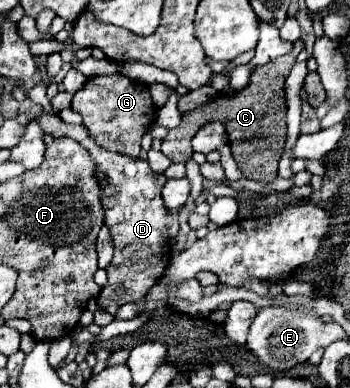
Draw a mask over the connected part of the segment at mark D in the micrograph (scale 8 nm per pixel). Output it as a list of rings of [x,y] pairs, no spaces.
[[[41,113],[39,123],[51,137],[71,137],[81,143],[95,161],[95,175],[101,183],[101,199],[111,199],[111,207],[105,209],[105,225],[111,231],[115,243],[115,255],[107,267],[107,285],[99,293],[97,303],[101,309],[115,309],[125,303],[133,303],[147,295],[147,291],[163,277],[169,259],[171,243],[167,237],[167,207],[161,197],[161,189],[167,183],[163,173],[153,173],[147,159],[135,159],[121,153],[111,153],[99,147],[85,125],[69,125],[59,115]]]

